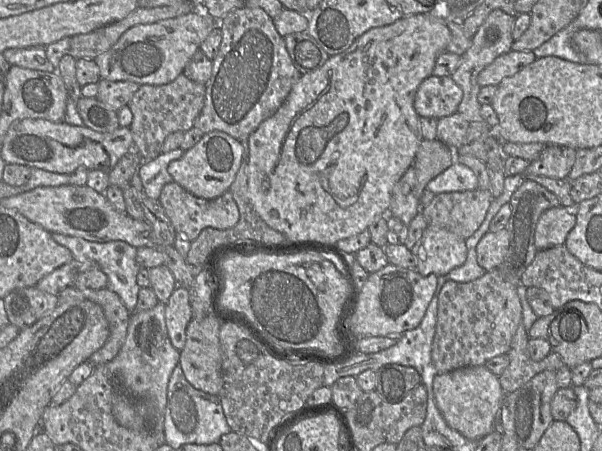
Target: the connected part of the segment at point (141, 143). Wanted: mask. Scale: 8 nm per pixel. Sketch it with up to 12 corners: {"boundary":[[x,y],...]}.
{"boundary":[[183,73],[140,85],[128,107],[143,161],[193,127],[206,85]]}

